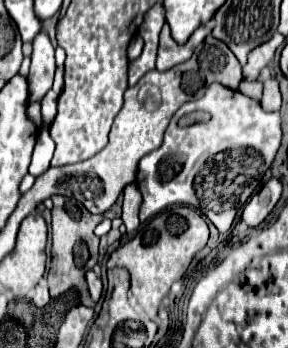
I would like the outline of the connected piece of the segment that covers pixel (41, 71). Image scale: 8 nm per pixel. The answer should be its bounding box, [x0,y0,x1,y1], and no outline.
[27,32,55,102]

